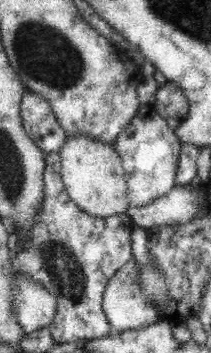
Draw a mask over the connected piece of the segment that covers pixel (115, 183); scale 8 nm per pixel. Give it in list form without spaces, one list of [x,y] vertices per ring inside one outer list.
[[[72,136],[59,152],[61,155],[61,177],[69,198],[88,215],[96,218],[127,213],[126,173],[115,143],[98,142],[90,136]]]

